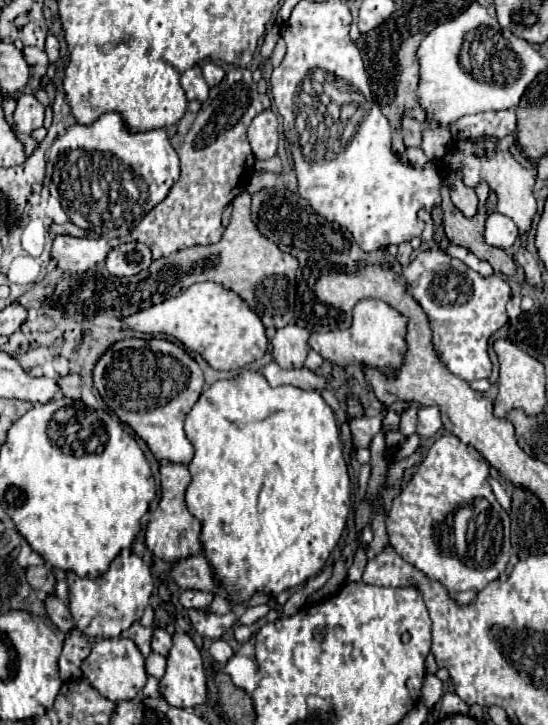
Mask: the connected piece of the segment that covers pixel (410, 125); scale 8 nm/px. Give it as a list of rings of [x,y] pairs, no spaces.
[[[404,118],[402,120],[402,136],[406,146],[420,146],[422,144],[422,124],[416,122],[414,118]]]

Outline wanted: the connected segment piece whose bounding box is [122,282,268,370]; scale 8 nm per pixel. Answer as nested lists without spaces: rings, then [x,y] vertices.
[[[216,282],[194,284],[176,298],[126,316],[122,318],[122,328],[148,336],[172,336],[182,342],[186,350],[206,360],[214,370],[234,370],[256,362],[266,354],[268,346],[260,316],[242,300],[242,296]]]

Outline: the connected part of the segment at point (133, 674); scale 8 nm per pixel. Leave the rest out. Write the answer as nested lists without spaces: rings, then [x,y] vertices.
[[[128,638],[98,640],[92,646],[90,656],[84,660],[82,672],[84,672],[84,680],[88,684],[92,684],[94,688],[98,688],[98,692],[112,702],[136,698],[138,692],[142,692],[146,678],[148,678],[146,668],[144,668],[144,656],[140,652],[140,648]]]

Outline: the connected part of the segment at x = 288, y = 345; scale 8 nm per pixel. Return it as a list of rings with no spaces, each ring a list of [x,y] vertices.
[[[290,324],[280,328],[272,340],[272,356],[282,368],[302,368],[308,354],[310,332],[306,328],[298,328]]]

